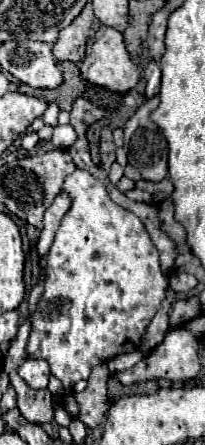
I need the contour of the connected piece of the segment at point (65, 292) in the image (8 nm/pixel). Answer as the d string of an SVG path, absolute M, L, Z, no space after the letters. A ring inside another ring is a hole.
M75 169L69 177L65 177L61 191L69 195L71 207L61 219L47 255L45 291L37 303L37 309L29 315L31 333L25 353L27 357L45 359L51 373L63 383L65 391L71 391L77 381L89 377L95 365L101 365L121 353L135 351L141 345L147 325L165 299L167 279L161 273L159 253L141 219L115 205L105 187L91 173L85 173L85 169Z

